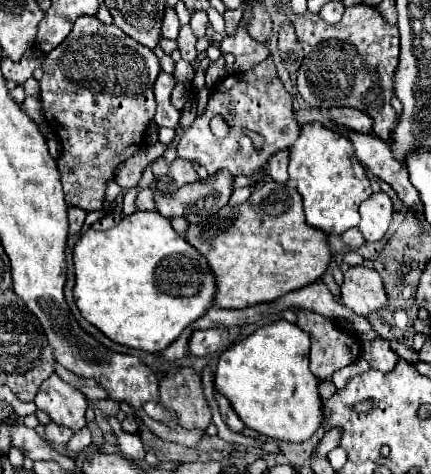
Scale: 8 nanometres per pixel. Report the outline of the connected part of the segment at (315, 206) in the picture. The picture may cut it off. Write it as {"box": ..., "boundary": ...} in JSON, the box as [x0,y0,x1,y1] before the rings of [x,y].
{"box":[289,123,371,235],"boundary":[[[305,123],[301,127],[299,139],[295,141],[293,149],[289,149],[289,177],[297,183],[297,191],[303,197],[303,207],[305,207],[305,217],[307,223],[315,229],[321,229],[323,233],[335,233],[341,235],[351,227],[359,225],[359,205],[371,197],[371,183],[365,173],[365,167],[357,161],[353,145],[347,137],[339,135],[333,129],[323,127],[321,123]]]}

